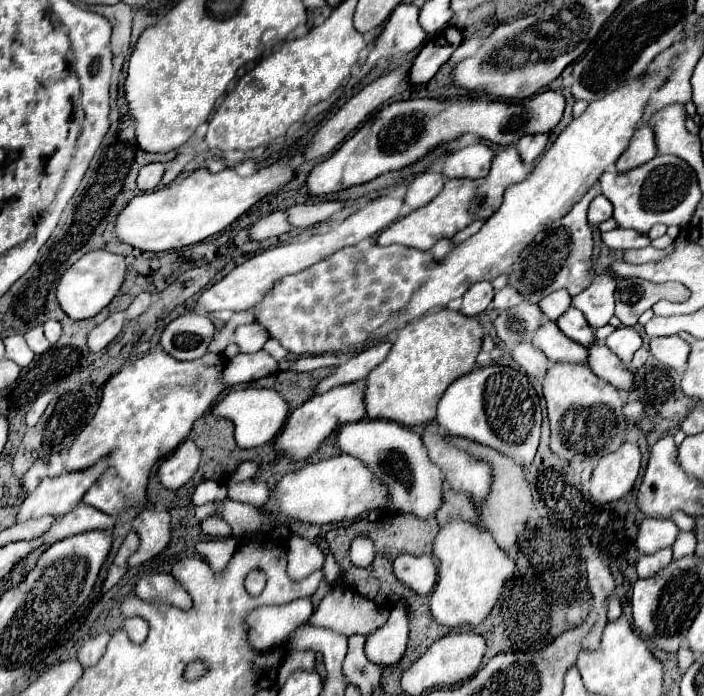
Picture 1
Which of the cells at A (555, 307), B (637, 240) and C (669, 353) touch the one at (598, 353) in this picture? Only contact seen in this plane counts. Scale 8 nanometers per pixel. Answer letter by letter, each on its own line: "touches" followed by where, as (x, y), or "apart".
A: apart
B: apart
C: apart

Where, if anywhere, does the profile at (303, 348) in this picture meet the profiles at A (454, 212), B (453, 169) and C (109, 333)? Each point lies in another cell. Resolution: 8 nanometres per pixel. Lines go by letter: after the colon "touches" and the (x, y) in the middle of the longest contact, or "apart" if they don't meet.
A: touches (405, 245)
B: apart
C: apart

